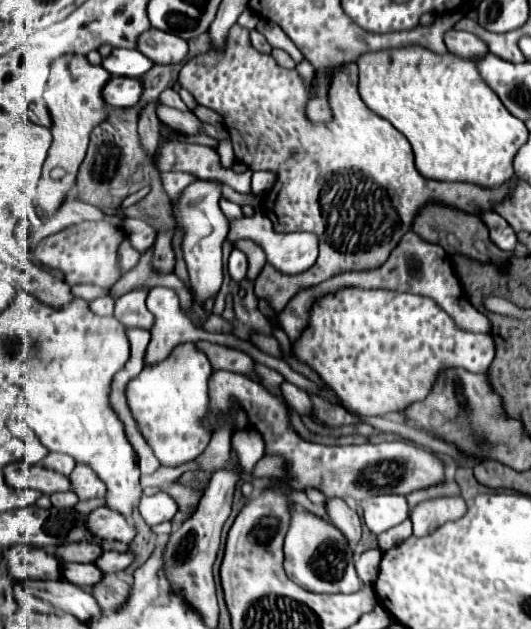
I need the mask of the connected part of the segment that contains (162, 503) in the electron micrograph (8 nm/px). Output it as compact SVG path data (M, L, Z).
M159 490L153 496L143 496L139 502L139 512L149 526L171 520L177 514L177 502L167 492Z

